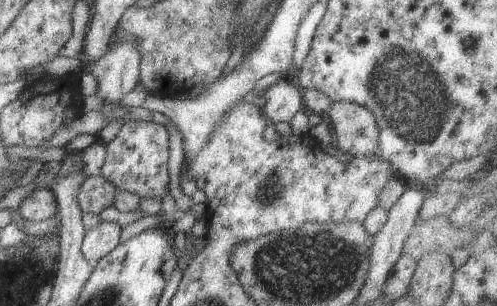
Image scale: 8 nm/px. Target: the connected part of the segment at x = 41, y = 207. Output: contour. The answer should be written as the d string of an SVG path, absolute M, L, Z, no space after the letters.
M51 189L33 190L24 198L16 211L16 217L24 221L41 222L58 213L55 195Z

